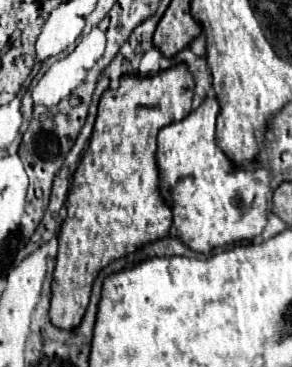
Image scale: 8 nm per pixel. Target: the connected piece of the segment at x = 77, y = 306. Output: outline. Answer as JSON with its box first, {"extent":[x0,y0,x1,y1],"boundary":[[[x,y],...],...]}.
{"extent":[49,63,195,329],"boundary":[[[177,63],[171,69],[155,75],[123,75],[119,87],[113,91],[113,99],[99,101],[97,119],[89,147],[85,149],[79,167],[73,175],[69,191],[67,217],[59,231],[59,251],[51,284],[49,318],[59,329],[75,329],[89,303],[89,293],[95,277],[111,261],[125,257],[145,243],[163,239],[171,229],[171,209],[165,205],[159,193],[159,169],[157,169],[157,131],[163,125],[179,121],[191,113],[195,81],[185,63]]]}

